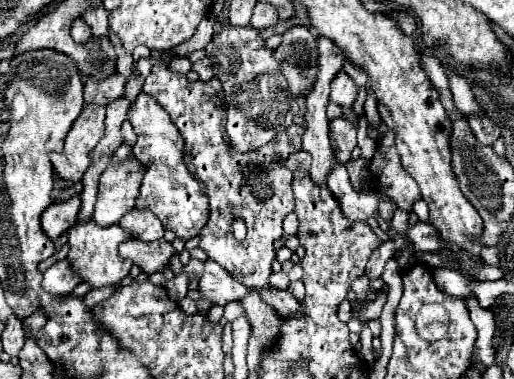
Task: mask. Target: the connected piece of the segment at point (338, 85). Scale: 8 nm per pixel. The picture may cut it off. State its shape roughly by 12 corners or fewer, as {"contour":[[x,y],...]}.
{"contour":[[344,71],[332,81],[330,101],[352,107],[358,87]]}

